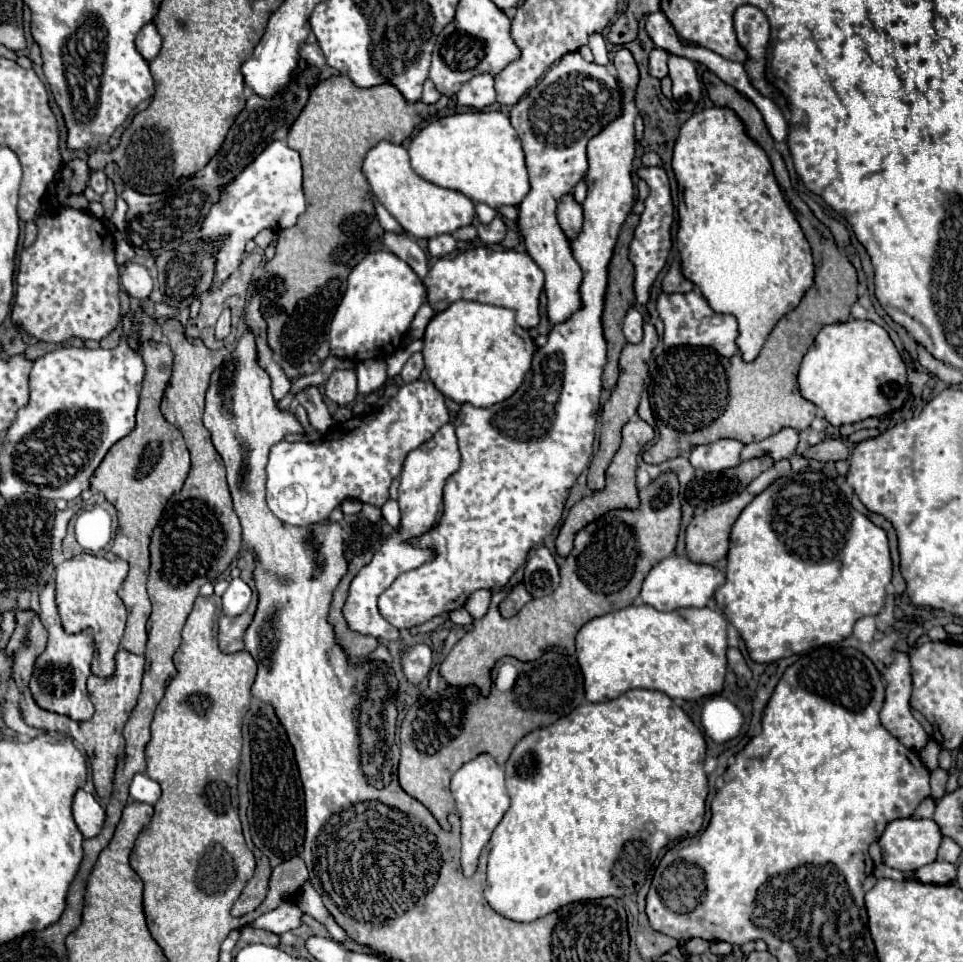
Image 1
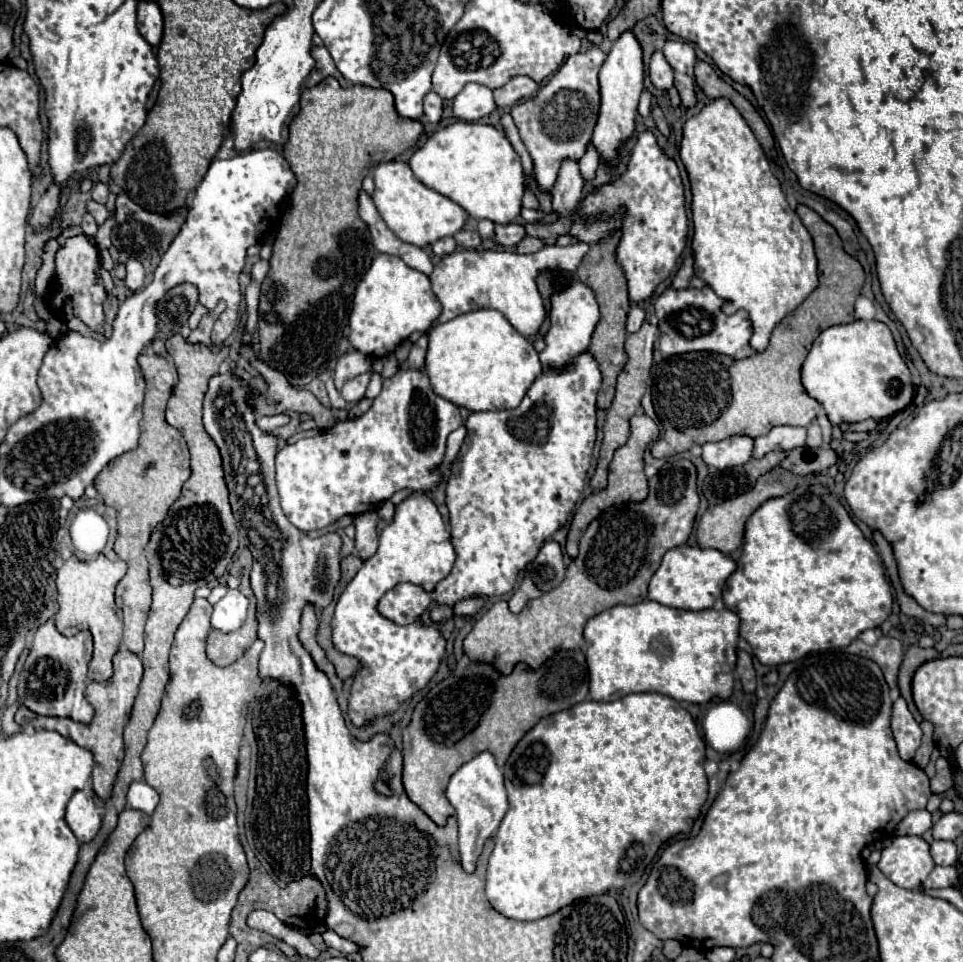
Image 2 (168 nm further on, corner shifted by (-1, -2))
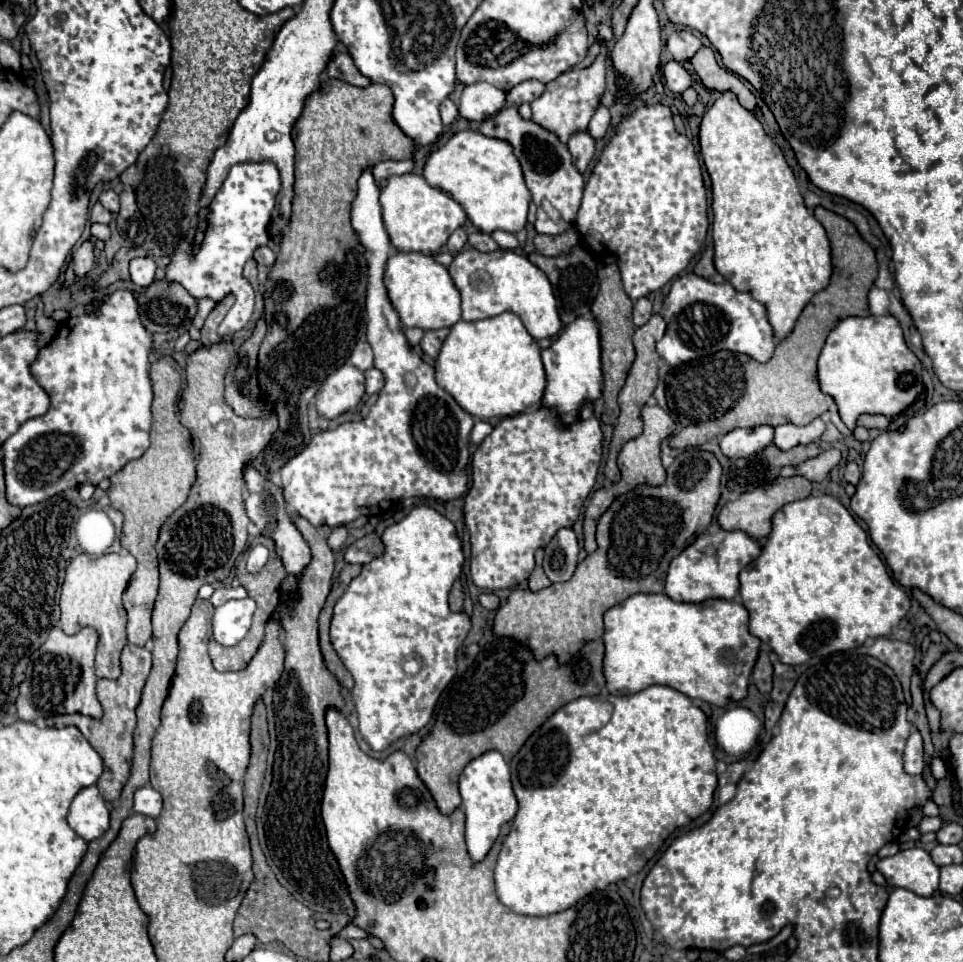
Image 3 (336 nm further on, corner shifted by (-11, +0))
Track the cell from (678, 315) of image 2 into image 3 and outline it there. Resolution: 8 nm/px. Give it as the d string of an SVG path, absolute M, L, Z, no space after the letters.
M688 272L672 282L670 294L662 306L662 316L668 328L656 348L670 366L702 358L704 354L712 354L712 350L742 352L752 356L756 362L768 362L776 348L774 330L768 322L764 304L754 300L750 292L734 290L730 282L714 284Z

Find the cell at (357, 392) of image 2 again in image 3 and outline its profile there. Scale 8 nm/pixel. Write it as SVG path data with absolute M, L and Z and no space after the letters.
M352 364L340 366L330 374L316 392L316 410L320 418L334 420L336 416L354 410L364 396L364 372Z

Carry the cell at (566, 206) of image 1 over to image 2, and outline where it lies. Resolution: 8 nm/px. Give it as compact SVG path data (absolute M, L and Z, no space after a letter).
M564 160L558 180L552 190L552 210L562 218L570 218L578 214L578 204L582 202L584 180L578 170L578 162Z

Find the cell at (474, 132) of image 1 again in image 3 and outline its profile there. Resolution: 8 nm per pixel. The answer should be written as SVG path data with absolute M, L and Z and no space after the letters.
M462 130L430 154L424 166L424 178L432 188L450 194L464 208L468 220L484 234L492 234L494 230L516 234L526 226L530 190L524 184L522 168L512 146L504 140L486 138L474 130Z

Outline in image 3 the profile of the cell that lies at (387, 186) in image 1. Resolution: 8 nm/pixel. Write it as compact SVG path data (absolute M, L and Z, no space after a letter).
M416 174L390 176L388 184L380 192L380 206L390 244L398 252L434 254L446 244L448 236L466 220L466 212L450 194L432 188L422 176Z

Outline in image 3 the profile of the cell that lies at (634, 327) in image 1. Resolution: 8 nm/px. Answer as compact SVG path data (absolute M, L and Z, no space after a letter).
M638 298L634 302L634 324L644 326L652 316L652 302L648 298Z

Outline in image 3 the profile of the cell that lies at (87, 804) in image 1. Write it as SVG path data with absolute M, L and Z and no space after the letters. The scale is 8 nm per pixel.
M96 786L82 788L70 804L70 828L86 842L100 838L108 830L108 808Z

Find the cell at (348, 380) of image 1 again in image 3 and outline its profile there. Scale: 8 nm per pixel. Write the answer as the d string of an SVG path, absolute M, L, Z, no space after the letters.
M358 341L352 350L352 356L350 356L350 362L358 368L358 370L368 370L372 368L372 348L368 342Z

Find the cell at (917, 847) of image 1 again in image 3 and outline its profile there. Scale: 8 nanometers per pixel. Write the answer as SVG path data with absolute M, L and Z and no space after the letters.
M908 848L882 858L876 870L886 878L890 888L906 888L918 896L932 896L938 890L938 866L922 848Z

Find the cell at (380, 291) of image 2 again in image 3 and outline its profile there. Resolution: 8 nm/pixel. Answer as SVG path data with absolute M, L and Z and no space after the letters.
M398 252L388 258L384 284L392 306L400 314L400 320L406 328L418 326L422 330L450 328L460 320L460 292L456 290L448 268L434 260L430 254L422 252Z

